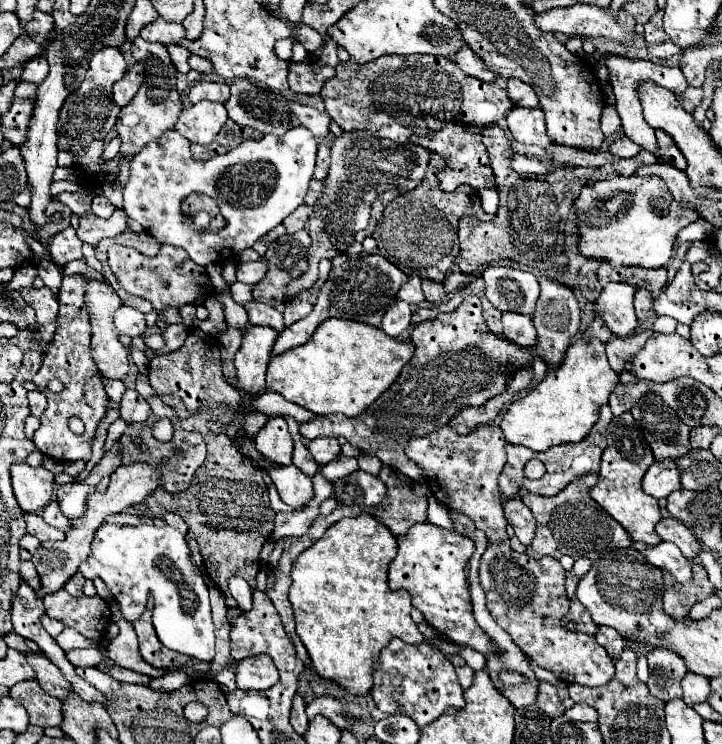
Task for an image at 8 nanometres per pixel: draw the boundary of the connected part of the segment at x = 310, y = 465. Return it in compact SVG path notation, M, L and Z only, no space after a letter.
M285 417L287 419L287 423L289 423L289 433L291 433L291 437L293 437L293 441L295 441L295 451L293 451L293 465L295 467L299 467L305 475L309 475L309 477L313 477L315 473L319 473L319 463L311 457L311 453L309 453L309 449L307 449L307 445L303 443L303 437L301 437L301 433L299 433L299 423L297 421L293 421L291 417Z

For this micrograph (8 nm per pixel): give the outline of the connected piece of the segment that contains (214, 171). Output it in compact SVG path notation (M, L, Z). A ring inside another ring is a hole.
M295 127L283 137L263 135L259 141L247 139L223 155L195 161L189 153L189 141L175 129L169 129L157 141L145 145L141 153L133 155L131 179L123 189L123 209L159 243L185 249L197 265L227 263L303 203L309 181L313 179L315 143L309 129ZM189 193L203 193L215 199L227 225L214 233L200 228L200 222L187 221L181 213L181 201Z

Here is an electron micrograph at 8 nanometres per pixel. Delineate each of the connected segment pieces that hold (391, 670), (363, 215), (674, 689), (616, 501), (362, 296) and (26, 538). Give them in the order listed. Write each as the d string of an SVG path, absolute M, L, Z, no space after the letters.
M393 639L381 653L379 653L379 667L373 673L375 685L371 689L371 695L377 703L377 707L385 715L403 713L411 717L419 727L425 727L427 723L441 717L451 707L463 707L463 689L457 681L453 665L445 659L445 655L427 645L407 645L401 639Z
M349 131L337 137L331 145L331 169L325 177L325 187L321 197L313 207L313 215L309 217L309 269L287 285L285 301L293 299L295 295L311 289L317 281L317 263L327 257L341 255L355 243L355 233L369 225L371 217L371 203L387 189L411 191L419 181L425 177L427 163L429 163L429 149L405 143L395 145L391 141L377 139L365 131Z
M653 649L647 653L649 659L649 681L647 687L653 697L669 701L681 697L681 681L687 673L685 661L667 649Z
M623 413L613 417L607 427L607 447L601 457L601 471L599 481L591 489L591 497L617 521L625 527L633 541L641 541L645 545L659 545L661 537L655 533L655 525L661 521L661 507L659 501L647 495L641 489L641 479L645 471L653 465L655 457L649 449L649 443L643 437L643 431L635 423L631 413Z
M379 253L365 255L365 257L359 257L359 259L349 259L347 263L339 265L339 267L333 267L331 273L329 273L329 279L325 281L325 285L319 291L319 297L317 297L317 303L315 303L311 315L307 315L299 323L293 323L291 327L287 327L277 337L271 355L275 357L279 353L295 349L297 345L303 345L313 335L313 331L319 327L319 323L329 319L329 317L341 317L341 319L361 321L361 323L379 327L383 313L395 303L397 291L407 279L409 277L399 267L389 263Z
M25 534L20 540L20 557L22 561L31 560L33 553L40 545L40 541L37 538L33 538L30 534Z

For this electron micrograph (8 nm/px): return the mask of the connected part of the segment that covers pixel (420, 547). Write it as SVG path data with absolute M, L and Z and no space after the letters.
M417 523L409 529L407 535L397 537L399 549L395 559L389 565L389 587L391 589L407 589L425 621L445 639L451 639L457 645L473 647L485 657L501 657L499 647L493 639L477 625L473 617L471 593L467 583L467 561L475 551L475 543L461 533L437 527L433 523Z

